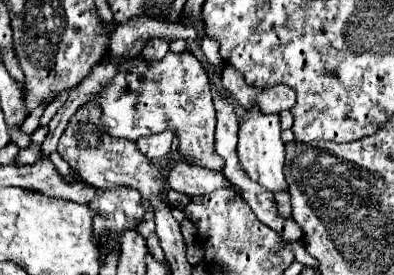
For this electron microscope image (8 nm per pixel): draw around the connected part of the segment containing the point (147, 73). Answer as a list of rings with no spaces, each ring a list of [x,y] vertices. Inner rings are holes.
[[[168,52],[160,62],[144,62],[140,56],[128,60],[118,76],[92,98],[102,106],[102,124],[112,138],[138,140],[140,136],[174,130],[180,140],[180,154],[198,166],[222,170],[222,158],[214,152],[216,110],[210,92],[208,72],[190,52]]]

